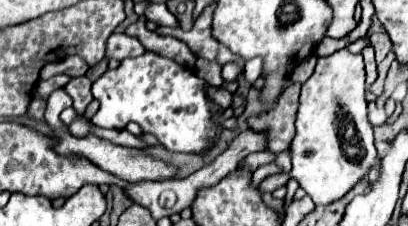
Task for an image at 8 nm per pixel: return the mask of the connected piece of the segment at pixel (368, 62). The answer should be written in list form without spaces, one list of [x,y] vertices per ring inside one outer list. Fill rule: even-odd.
[[[370,45],[362,51],[366,71],[366,85],[369,87],[377,79],[377,64],[375,61],[375,52]]]

